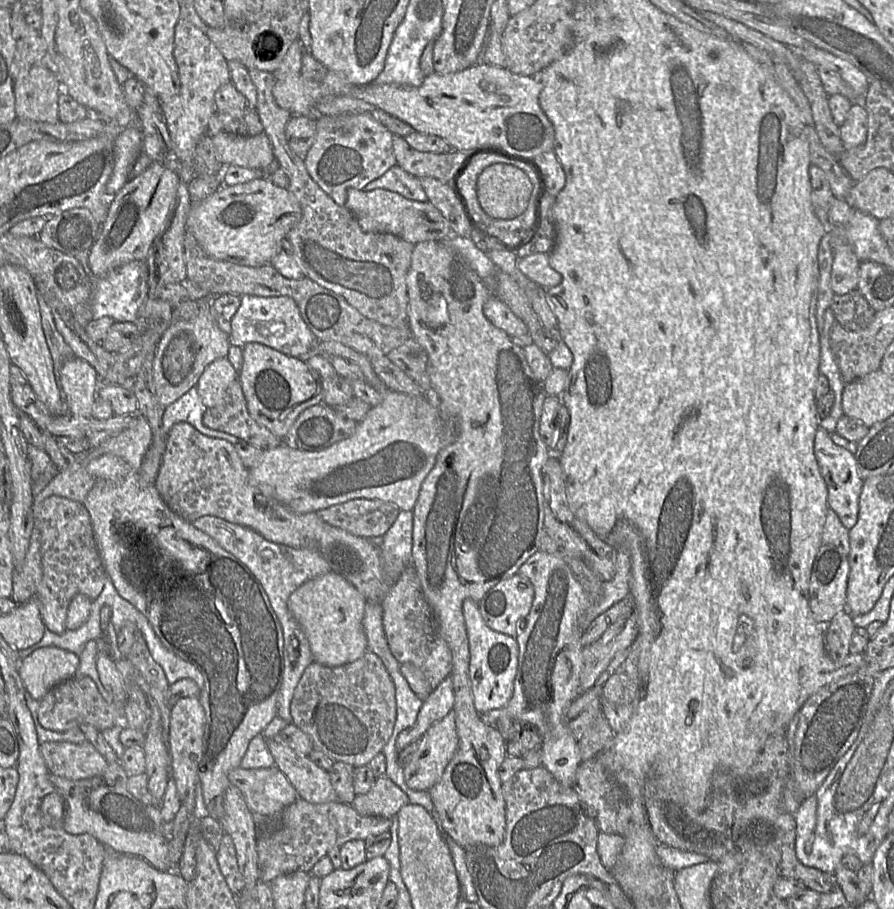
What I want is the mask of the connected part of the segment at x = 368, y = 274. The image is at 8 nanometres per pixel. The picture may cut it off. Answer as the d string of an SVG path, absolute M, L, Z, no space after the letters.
M258 69L249 70L249 74L257 88L256 110L264 133L270 140L278 166L289 172L289 190L301 206L302 217L287 238L304 275L342 296L371 320L391 327L407 324L406 276L415 244L393 234L363 231L353 214L345 206L338 205L319 187L309 175L303 158L295 154L288 145L286 126L293 114L281 108L274 99L275 74Z

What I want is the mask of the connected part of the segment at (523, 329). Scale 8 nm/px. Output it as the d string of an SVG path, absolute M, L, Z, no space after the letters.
M489 294L483 306L483 313L495 327L505 331L510 337L518 337L528 333L526 324L494 295Z

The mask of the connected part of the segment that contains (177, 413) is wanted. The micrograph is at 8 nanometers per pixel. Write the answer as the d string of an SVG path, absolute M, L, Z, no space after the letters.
M192 387L172 404L164 407L161 429L167 438L172 427L178 422L187 422L205 436L223 439L235 446L241 439L231 434L210 429L203 423L203 415L207 407L202 403L196 387Z

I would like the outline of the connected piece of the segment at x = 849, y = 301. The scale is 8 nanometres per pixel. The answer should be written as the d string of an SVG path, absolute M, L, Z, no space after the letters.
M857 289L842 295L834 294L830 309L835 321L850 331L867 327L876 312Z

